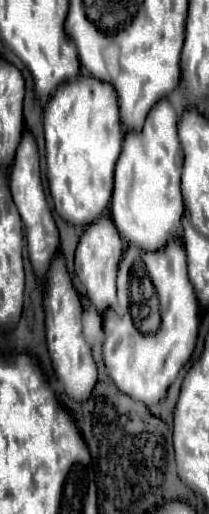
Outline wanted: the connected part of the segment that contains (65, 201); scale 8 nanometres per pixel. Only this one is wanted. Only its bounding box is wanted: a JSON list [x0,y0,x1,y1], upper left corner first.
[43,76,123,226]

